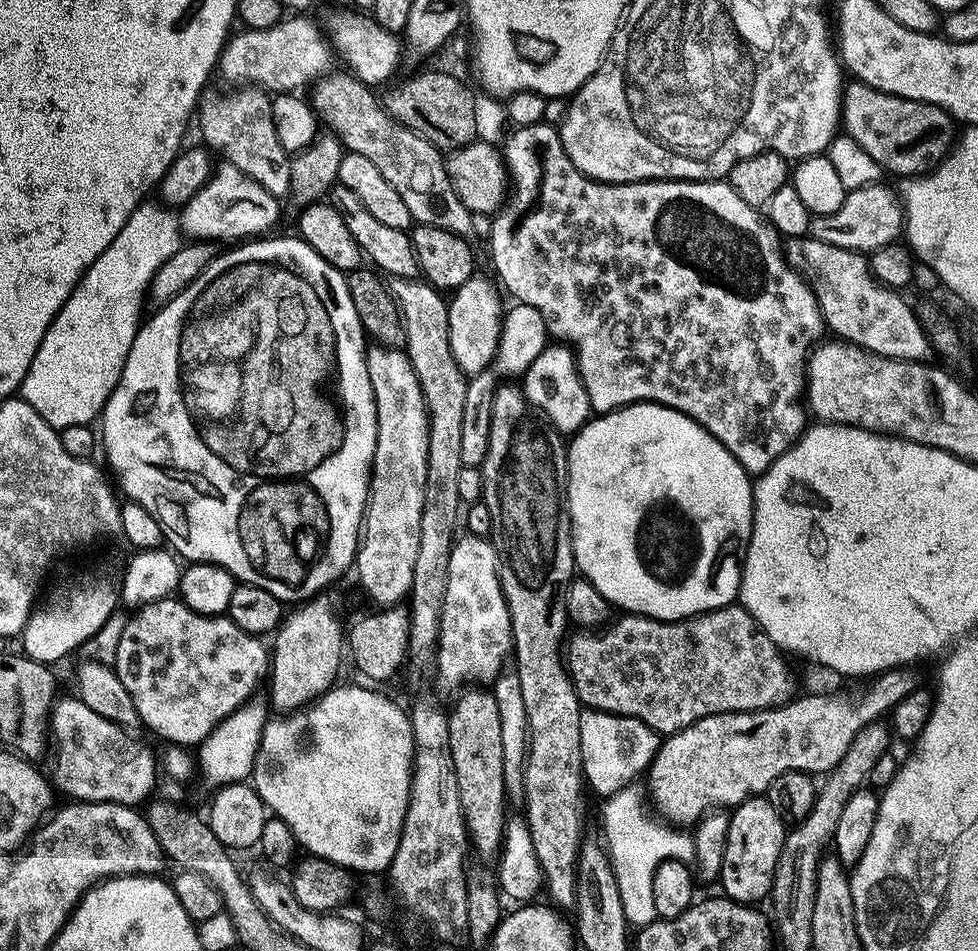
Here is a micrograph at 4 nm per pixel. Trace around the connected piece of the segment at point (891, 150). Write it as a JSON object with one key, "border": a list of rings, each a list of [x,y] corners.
{"border":[[[852,82],[845,87],[844,103],[842,105],[842,128],[850,138],[854,138],[854,142],[858,142],[862,146],[862,150],[866,150],[866,154],[870,154],[870,158],[874,158],[874,162],[878,162],[885,169],[888,168],[916,168],[919,164],[924,164],[932,156],[932,119],[938,116],[938,109],[932,104],[921,104],[918,100],[901,100],[899,96],[891,94],[885,95],[877,88],[869,88],[867,84]]]}

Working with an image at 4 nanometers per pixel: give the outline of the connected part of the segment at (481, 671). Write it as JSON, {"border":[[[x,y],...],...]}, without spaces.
{"border":[[[461,535],[450,554],[446,598],[440,611],[440,637],[434,663],[436,680],[444,688],[491,685],[505,670],[511,652],[512,623],[500,585],[496,547],[483,536]]]}

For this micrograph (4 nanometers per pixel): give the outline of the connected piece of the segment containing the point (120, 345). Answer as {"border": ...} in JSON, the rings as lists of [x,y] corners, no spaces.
{"border":[[[141,202],[126,218],[126,226],[118,230],[118,238],[102,250],[102,254],[86,270],[86,274],[78,282],[78,286],[66,298],[62,310],[50,322],[46,334],[42,338],[42,346],[34,354],[34,362],[30,362],[30,370],[26,370],[26,378],[20,383],[19,395],[50,427],[57,430],[66,426],[92,424],[103,413],[110,394],[118,386],[122,370],[126,366],[126,358],[130,354],[130,346],[140,330],[142,315],[140,307],[146,304],[148,284],[154,278],[158,266],[170,258],[182,246],[182,229],[179,215],[163,203],[148,204]]]}

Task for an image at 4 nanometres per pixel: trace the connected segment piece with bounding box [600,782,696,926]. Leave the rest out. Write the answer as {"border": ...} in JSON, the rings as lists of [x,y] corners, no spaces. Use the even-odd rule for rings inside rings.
{"border":[[[639,783],[626,785],[603,802],[604,813],[600,816],[601,822],[604,823],[602,844],[607,851],[609,862],[612,863],[614,878],[618,882],[618,894],[622,894],[622,910],[629,925],[643,926],[657,919],[652,885],[654,872],[667,860],[691,861],[696,855],[695,842],[689,833],[688,836],[684,833],[687,831],[653,815],[646,803],[645,789]]]}

